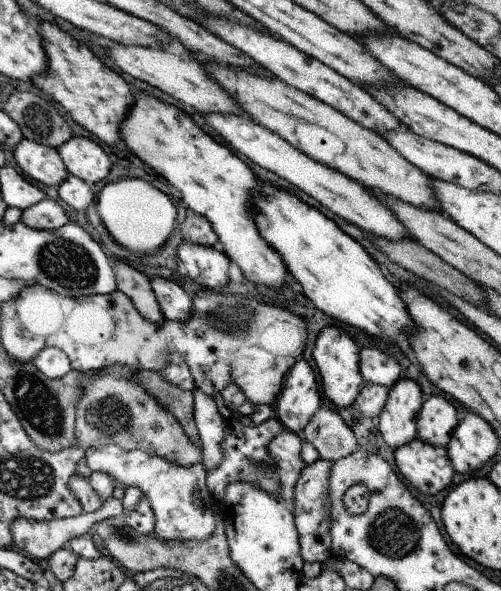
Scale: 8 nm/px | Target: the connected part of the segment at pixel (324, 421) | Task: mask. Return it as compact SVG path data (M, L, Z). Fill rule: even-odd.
M328 408L318 410L311 422L308 422L308 425L303 429L301 438L317 449L319 459L330 463L345 458L358 450L357 441L352 430L346 426L343 419L334 410L328 410Z

